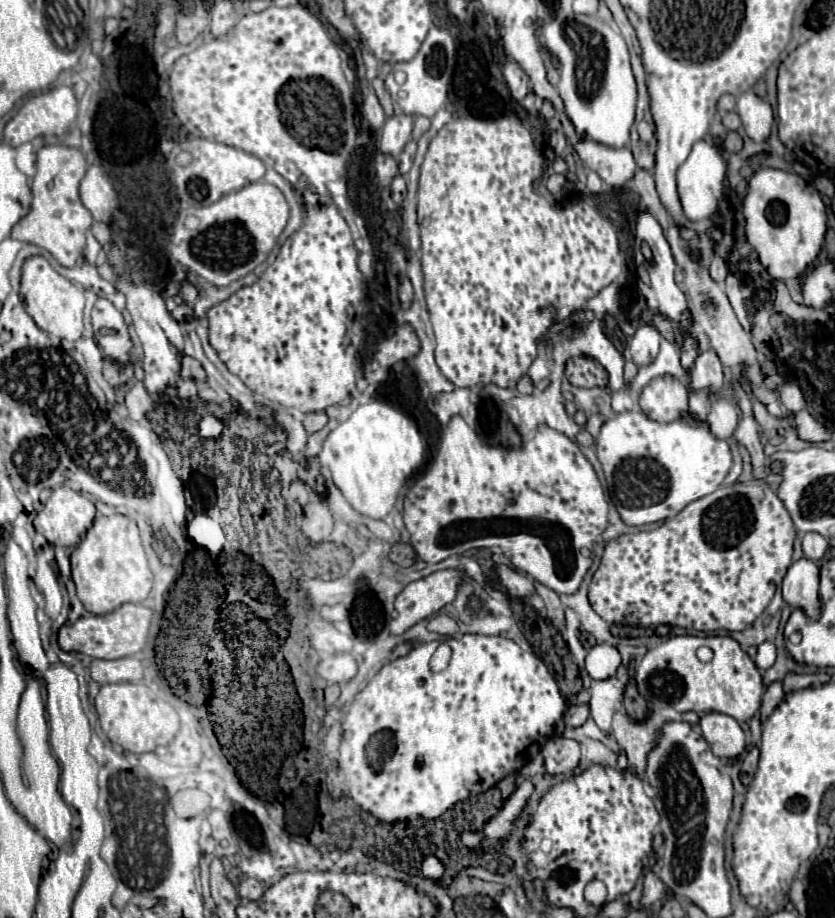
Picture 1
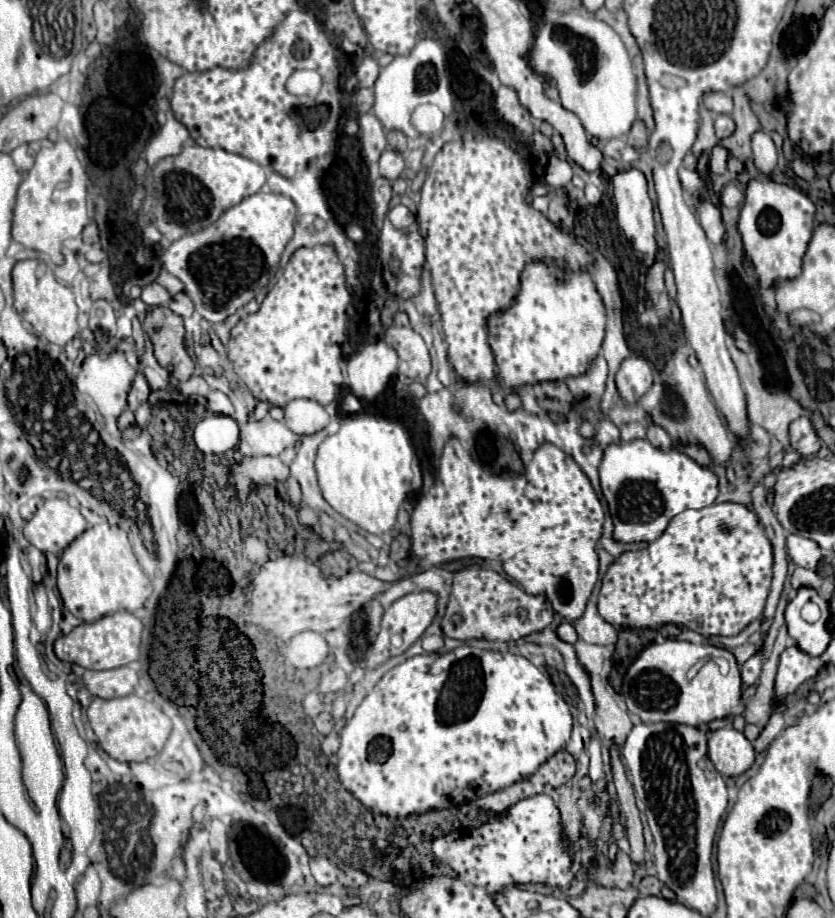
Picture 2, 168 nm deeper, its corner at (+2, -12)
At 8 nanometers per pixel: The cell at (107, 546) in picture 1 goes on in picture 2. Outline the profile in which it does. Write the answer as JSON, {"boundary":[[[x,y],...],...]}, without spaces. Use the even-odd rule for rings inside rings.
{"boundary":[[[110,524],[88,528],[84,536],[78,536],[62,552],[56,584],[66,610],[70,610],[70,614],[82,622],[94,622],[112,612],[132,612],[142,608],[152,592],[150,580],[140,568],[126,532]]]}

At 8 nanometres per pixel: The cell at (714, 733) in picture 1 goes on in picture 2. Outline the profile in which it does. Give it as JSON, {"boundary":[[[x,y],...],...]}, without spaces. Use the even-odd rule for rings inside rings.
{"boundary":[[[720,728],[708,736],[708,756],[720,774],[736,778],[754,764],[756,750],[736,728]]]}

